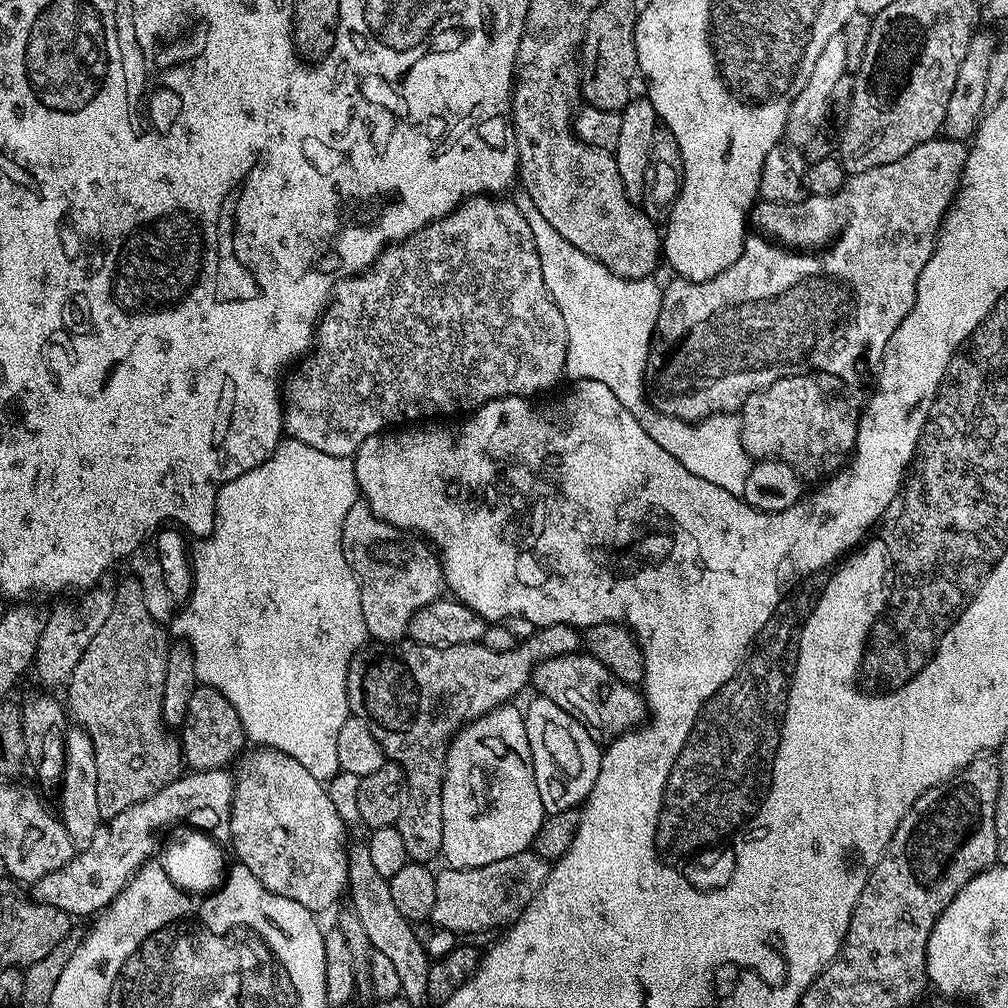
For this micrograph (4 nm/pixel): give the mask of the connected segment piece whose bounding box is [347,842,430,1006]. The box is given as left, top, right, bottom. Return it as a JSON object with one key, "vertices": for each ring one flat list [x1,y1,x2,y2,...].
{"vertices":[[349,843,347,895,352,896,350,906,362,921,366,938,370,938,373,949,390,958,391,964,394,965,401,982,400,991,403,999,411,1002,413,1006,427,1005,429,999,426,984,430,957,424,949,424,943,420,941,419,931,406,918,402,918,402,913,394,907,394,897,390,895,388,877,378,874,378,869,374,867,374,862,370,858,367,843]]}

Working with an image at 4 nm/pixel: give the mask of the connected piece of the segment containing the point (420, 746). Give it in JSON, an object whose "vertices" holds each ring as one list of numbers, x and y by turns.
{"vertices":[[549,624,533,631,529,640,516,642,512,649,495,652,484,642,458,646,426,646,411,638,397,640,394,644,369,643,353,654,348,663,348,710,362,718,374,734,374,742,382,746,385,757,404,771,408,780,408,797,402,814,398,814,395,828,402,834,405,857,412,862,432,862,441,855,442,846,442,782,444,759,452,737,468,723,485,716,492,708,515,701,516,695,531,685,534,670,546,658,579,652,582,636,570,624]]}

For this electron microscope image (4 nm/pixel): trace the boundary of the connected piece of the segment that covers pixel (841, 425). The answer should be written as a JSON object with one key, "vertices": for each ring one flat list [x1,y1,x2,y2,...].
{"vertices":[[807,372,775,380,770,386,746,398,740,411,740,433,743,448,749,456,757,459,785,461,801,479,825,479,842,469,848,457,855,451,857,426,862,411,861,401,850,394,843,381,825,372]]}

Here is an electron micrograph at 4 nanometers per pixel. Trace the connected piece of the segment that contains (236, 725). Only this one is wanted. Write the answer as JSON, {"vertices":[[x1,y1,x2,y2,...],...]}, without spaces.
{"vertices":[[198,686,194,694,190,694,190,706,186,710,184,723,179,729,178,739,181,748,184,749,185,765,197,772,224,768,232,759,233,763,246,748,244,727,238,718,238,710,234,710,234,706,226,702,221,692,203,686]]}

